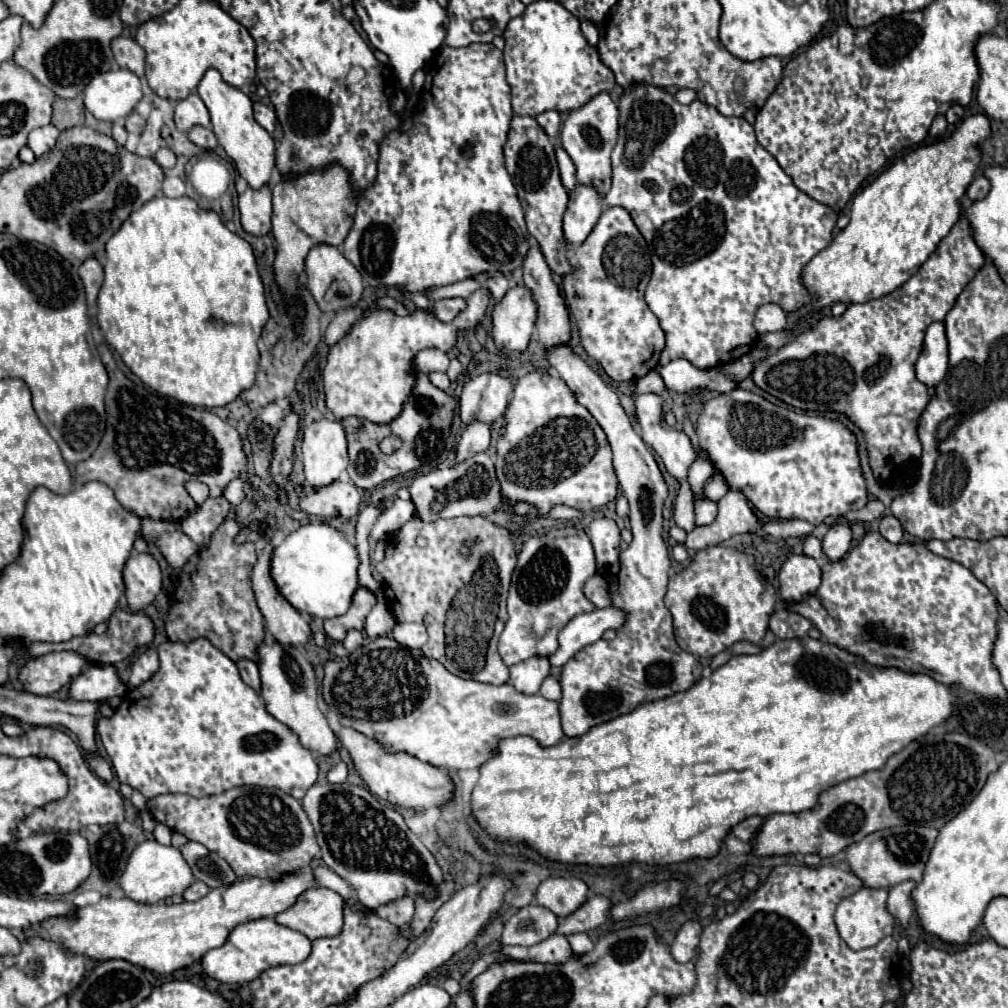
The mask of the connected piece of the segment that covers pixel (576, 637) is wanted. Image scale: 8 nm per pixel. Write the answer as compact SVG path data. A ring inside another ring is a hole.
M614 605L596 609L590 613L576 615L558 635L560 647L550 655L554 667L562 667L572 655L576 655L584 645L590 645L602 637L606 629L620 629L626 623L626 613Z

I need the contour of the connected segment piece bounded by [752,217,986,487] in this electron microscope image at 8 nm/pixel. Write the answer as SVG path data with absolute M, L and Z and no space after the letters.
M960 217L960 221L950 229L950 233L938 243L936 251L928 257L928 261L904 285L884 297L870 299L866 303L850 303L842 317L836 319L832 315L826 315L810 329L794 335L784 347L780 347L776 353L762 359L754 367L754 383L776 399L802 411L844 413L864 433L868 463L874 473L874 479L882 487L904 481L910 469L920 463L922 449L916 435L916 425L926 403L930 401L926 385L920 383L914 375L914 363L922 349L926 327L934 321L944 321L948 311L954 307L958 295L976 275L984 261L986 259L982 251L972 239L968 221Z

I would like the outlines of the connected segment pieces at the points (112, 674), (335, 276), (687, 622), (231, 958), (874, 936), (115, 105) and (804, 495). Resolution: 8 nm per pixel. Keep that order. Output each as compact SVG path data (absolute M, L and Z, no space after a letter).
M90 665L70 687L74 701L102 701L126 693L126 683L120 679L114 665Z
M318 245L312 247L306 257L306 287L314 295L318 307L324 313L336 313L340 309L358 307L362 299L362 275L356 271L356 267L332 245Z
M720 545L698 551L694 555L692 565L670 579L668 591L664 597L664 603L670 609L674 619L674 633L676 633L678 645L686 653L692 653L698 657L714 657L726 651L736 641L760 643L762 637L766 635L768 619L774 611L776 601L778 601L776 589L754 569L754 557L746 553L738 553L736 549L720 547Z
M254 919L236 925L226 943L218 949L208 951L202 959L200 965L204 973L220 983L238 983L244 985L250 979L256 979L264 969L274 967L274 965L296 965L304 961L310 955L310 939L306 935L278 925L274 919Z
M862 887L852 897L846 897L846 899L842 899L838 903L838 909L836 909L836 915L834 915L836 927L838 927L840 937L852 949L858 951L858 949L872 947L874 943L878 943L886 935L892 935L892 931L894 931L894 917L886 911L886 897L888 897L886 889L866 889L866 887Z
M110 69L100 73L84 89L84 105L100 121L126 117L134 111L140 97L140 79L128 69Z
M736 387L730 393L714 395L702 403L696 433L700 447L710 455L728 485L744 491L746 499L768 519L806 519L812 525L820 525L828 515L840 517L868 503L856 437L838 421L782 409L752 391Z

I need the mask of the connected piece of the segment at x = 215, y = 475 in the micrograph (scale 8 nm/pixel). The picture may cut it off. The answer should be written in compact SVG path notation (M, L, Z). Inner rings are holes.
M98 349L110 375L106 391L106 431L98 451L76 465L76 483L106 483L120 505L138 517L182 521L196 507L184 489L184 481L196 479L210 487L210 495L222 495L224 487L246 469L238 431L218 415L188 407L148 387L136 393L136 385L116 367L110 349Z

